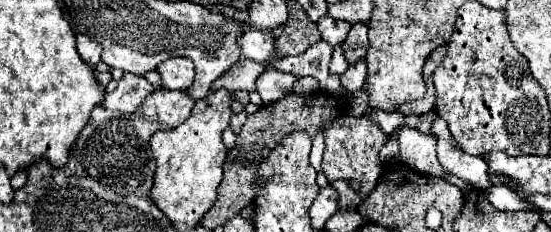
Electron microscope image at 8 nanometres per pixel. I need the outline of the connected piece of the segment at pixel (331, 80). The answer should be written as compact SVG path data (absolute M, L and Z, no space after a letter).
M321 39L315 45L311 45L305 53L297 55L297 57L285 57L283 61L275 63L275 69L287 71L287 73L291 71L293 75L299 75L299 77L315 77L325 91L335 93L337 97L343 97L343 91L337 93L341 89L341 77L329 75L331 53L333 53L333 49L327 45L327 41Z

